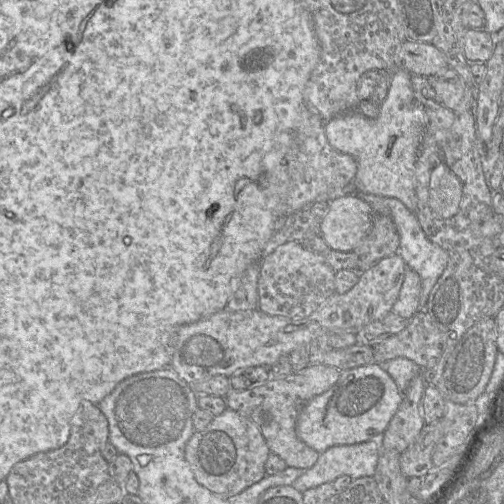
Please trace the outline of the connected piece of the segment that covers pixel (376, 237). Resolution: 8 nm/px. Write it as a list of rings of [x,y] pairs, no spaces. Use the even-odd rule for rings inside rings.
[[[375,214],[372,227],[353,251],[358,255],[358,272],[364,272],[384,257],[398,253],[399,234],[387,215]]]

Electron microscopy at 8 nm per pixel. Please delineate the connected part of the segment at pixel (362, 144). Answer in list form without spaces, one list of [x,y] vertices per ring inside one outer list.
[[[403,69],[392,71],[388,93],[376,119],[369,119],[354,109],[325,121],[324,132],[331,147],[355,159],[357,172],[353,184],[359,193],[396,198],[415,213],[415,163],[427,127],[427,115],[426,108],[414,96],[411,77]]]

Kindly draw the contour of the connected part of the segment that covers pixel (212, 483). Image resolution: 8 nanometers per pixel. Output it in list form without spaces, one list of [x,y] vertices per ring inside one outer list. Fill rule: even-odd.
[[[227,408],[222,414],[214,416],[203,431],[195,431],[186,444],[185,458],[197,482],[223,497],[233,497],[265,476],[265,464],[271,451],[257,425],[247,417]]]

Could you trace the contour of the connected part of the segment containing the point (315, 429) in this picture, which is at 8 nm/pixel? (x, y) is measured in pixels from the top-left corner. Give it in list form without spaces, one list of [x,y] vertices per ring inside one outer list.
[[[377,362],[342,370],[338,380],[331,388],[313,397],[303,407],[297,418],[296,434],[301,441],[319,453],[336,445],[350,445],[368,440],[376,441],[379,443],[380,456],[383,433],[401,404],[402,398],[403,393],[395,381]]]

